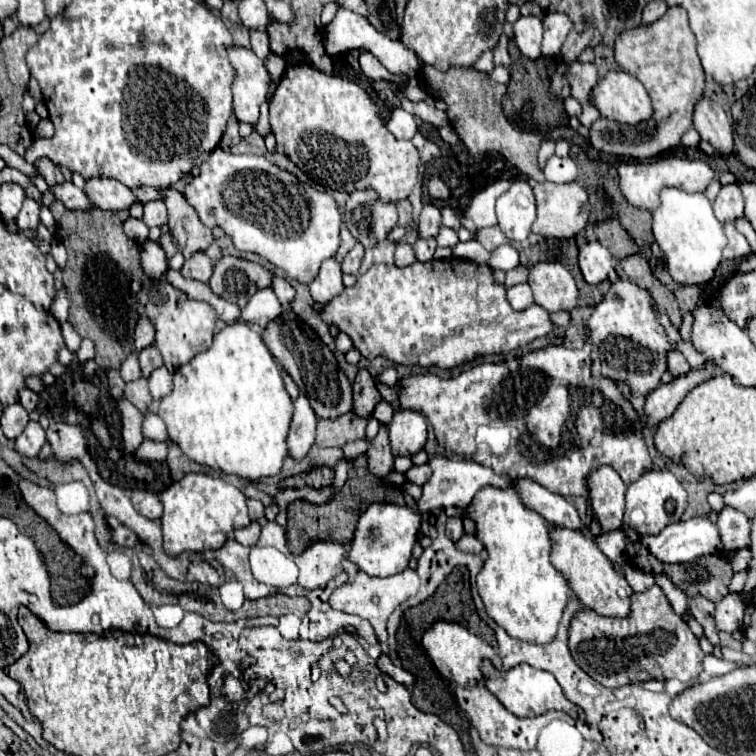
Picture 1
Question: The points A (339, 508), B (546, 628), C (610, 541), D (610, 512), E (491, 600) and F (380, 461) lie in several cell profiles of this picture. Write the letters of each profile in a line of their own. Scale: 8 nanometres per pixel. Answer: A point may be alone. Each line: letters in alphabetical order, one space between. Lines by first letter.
A
B E
C
D
F

